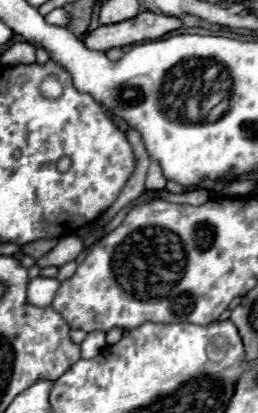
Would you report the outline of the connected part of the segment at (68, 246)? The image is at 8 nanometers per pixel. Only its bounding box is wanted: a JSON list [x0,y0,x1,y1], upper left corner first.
[39,235,85,267]

